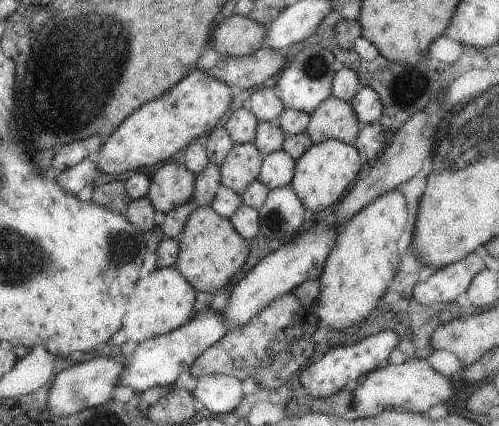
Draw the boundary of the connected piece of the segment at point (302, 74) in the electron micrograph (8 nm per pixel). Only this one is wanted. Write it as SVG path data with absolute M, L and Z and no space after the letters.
M318 40L313 44L302 48L297 54L294 54L286 66L282 67L278 80L273 87L276 98L282 102L285 109L292 109L298 112L304 112L309 115L314 112L323 100L326 100L331 94L331 80L333 78L335 58L329 48Z

